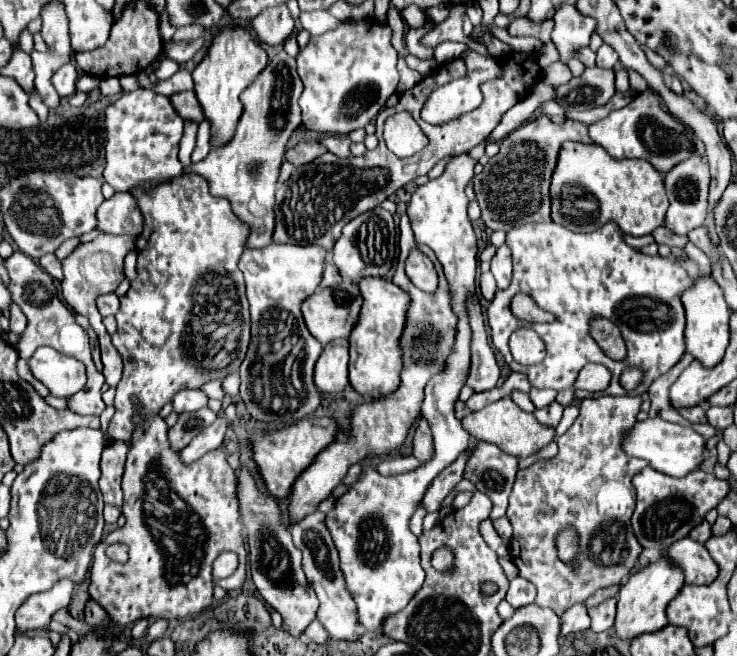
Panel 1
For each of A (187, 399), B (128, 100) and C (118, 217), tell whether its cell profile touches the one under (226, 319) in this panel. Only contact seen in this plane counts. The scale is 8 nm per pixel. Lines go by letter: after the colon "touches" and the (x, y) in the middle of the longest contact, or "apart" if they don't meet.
A: touches (183, 389)
B: touches (170, 180)
C: touches (139, 212)

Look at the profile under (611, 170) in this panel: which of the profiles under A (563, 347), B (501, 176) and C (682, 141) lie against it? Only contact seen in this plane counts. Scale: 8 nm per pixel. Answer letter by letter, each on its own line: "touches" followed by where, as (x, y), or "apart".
A: touches (589, 231)
B: touches (554, 168)
C: touches (628, 158)

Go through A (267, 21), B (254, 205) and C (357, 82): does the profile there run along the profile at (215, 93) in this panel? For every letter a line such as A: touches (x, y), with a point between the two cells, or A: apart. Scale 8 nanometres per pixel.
A: touches (257, 39)
B: touches (242, 106)
C: apart

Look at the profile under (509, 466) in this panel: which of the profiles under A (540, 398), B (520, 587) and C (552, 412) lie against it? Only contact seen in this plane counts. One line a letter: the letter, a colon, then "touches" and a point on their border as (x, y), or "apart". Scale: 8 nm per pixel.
A: apart
B: apart
C: apart

